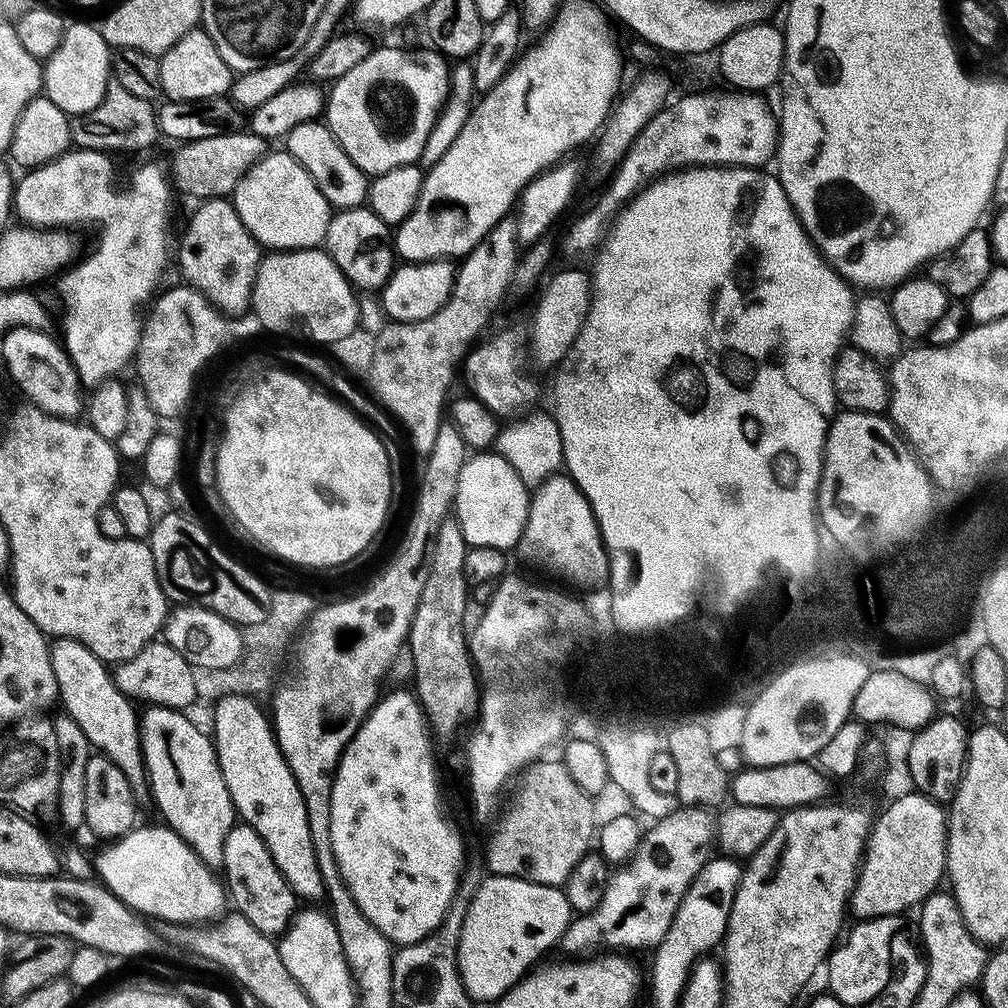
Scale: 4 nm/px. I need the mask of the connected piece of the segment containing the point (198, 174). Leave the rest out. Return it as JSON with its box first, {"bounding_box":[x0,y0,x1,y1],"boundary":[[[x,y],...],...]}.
{"bounding_box":[170,130,270,202],"boundary":[[[251,130],[245,132],[229,131],[223,136],[210,138],[209,140],[202,140],[196,143],[185,143],[183,146],[177,147],[176,157],[172,160],[172,172],[170,168],[170,176],[176,184],[188,196],[193,196],[196,202],[203,202],[205,200],[227,200],[235,197],[236,188],[242,182],[242,178],[251,168],[254,167],[259,160],[264,159],[269,155],[270,144],[269,141],[258,137]]]}

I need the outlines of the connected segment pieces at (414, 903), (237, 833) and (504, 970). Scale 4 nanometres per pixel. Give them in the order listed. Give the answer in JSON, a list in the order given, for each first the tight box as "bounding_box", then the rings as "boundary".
[{"bounding_box":[330,691,466,946],"boundary":[[[411,691],[394,692],[387,696],[385,695],[374,707],[374,711],[358,730],[357,736],[349,743],[340,760],[340,767],[336,771],[336,781],[332,787],[330,834],[334,838],[334,854],[338,858],[342,878],[346,878],[346,886],[350,894],[354,894],[354,902],[358,902],[362,914],[366,914],[366,918],[370,918],[370,922],[378,926],[378,930],[382,930],[382,934],[386,934],[386,938],[392,941],[393,945],[405,946],[421,943],[443,926],[455,896],[459,892],[461,877],[466,871],[466,863],[464,864],[464,836],[456,829],[455,822],[448,817],[448,812],[444,809],[444,792],[440,789],[440,764],[436,761],[436,745],[438,744],[424,710]]]},{"bounding_box":[223,826,298,938],"boundary":[[[247,826],[233,828],[226,842],[223,871],[228,872],[226,888],[235,911],[245,916],[254,930],[262,930],[262,934],[273,938],[283,937],[298,915],[298,897],[286,882],[282,870],[278,870],[266,842],[254,829]]]},{"bounding_box":[459,875,574,1005],"boundary":[[[489,875],[473,898],[462,928],[459,969],[465,989],[477,1005],[495,1005],[525,976],[539,965],[544,955],[561,943],[563,936],[574,921],[574,913],[568,893],[564,888],[551,888],[545,884],[532,884],[528,880]]]}]

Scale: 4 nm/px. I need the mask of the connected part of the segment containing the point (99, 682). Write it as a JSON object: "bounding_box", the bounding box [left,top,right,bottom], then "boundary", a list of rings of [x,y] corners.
{"bounding_box":[52,640,148,794],"boundary":[[[56,640],[52,644],[54,674],[60,687],[59,703],[63,711],[78,726],[92,743],[97,753],[115,762],[130,786],[138,794],[148,788],[148,770],[144,767],[144,751],[140,741],[141,717],[136,716],[137,705],[126,693],[118,688],[113,680],[109,665],[99,660],[89,648],[77,640]]]}

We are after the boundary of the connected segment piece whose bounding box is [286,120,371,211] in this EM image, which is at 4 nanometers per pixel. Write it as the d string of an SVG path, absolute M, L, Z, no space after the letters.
M317 120L298 125L286 137L286 144L288 154L307 169L333 209L352 211L354 208L363 207L369 201L371 187L369 177L354 166L353 160L342 150L340 143L325 123Z

